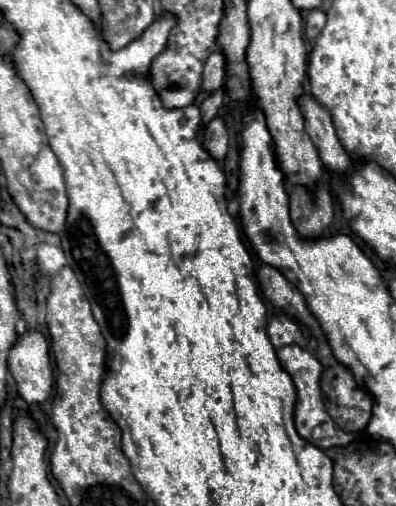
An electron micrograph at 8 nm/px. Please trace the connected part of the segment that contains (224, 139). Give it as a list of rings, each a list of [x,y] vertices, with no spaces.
[[[215,117],[207,129],[205,129],[205,137],[203,137],[203,147],[207,149],[207,153],[215,159],[215,161],[221,161],[227,153],[227,143],[229,143],[229,137],[227,137],[227,131],[225,131],[225,125],[223,125],[223,119]]]

